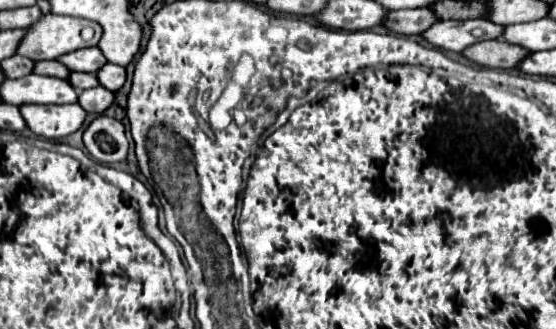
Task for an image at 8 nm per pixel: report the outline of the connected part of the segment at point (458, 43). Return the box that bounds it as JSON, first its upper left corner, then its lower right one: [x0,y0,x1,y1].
[423,18,505,52]

